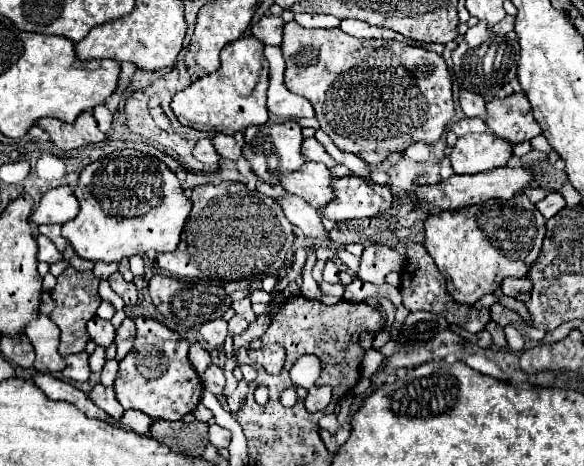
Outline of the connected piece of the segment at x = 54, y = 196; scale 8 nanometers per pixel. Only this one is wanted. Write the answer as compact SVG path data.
M63 185L43 193L39 207L31 215L31 221L37 225L43 225L43 223L63 225L73 217L77 217L77 213L79 213L77 197L69 185Z

